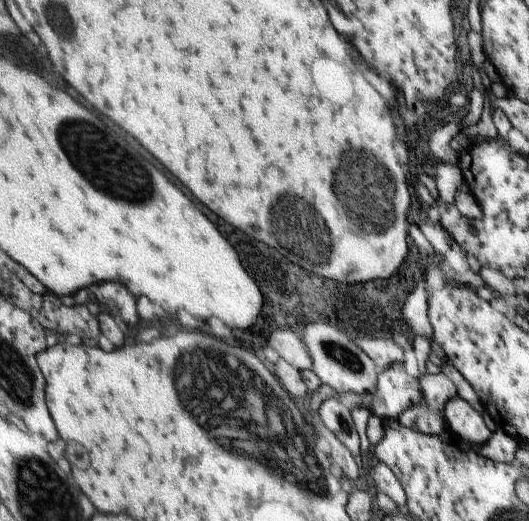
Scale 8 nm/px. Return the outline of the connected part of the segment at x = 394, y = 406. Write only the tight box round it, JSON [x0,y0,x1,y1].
[370,362,423,419]

